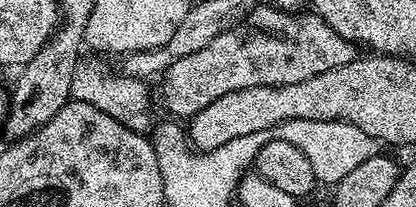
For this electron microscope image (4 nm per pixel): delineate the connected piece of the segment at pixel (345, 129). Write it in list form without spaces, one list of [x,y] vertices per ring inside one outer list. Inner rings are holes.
[[[287,120],[272,129],[270,136],[274,140],[290,142],[290,146],[298,146],[298,150],[306,154],[310,167],[320,182],[335,182],[346,178],[350,170],[362,166],[362,162],[367,162],[382,152],[379,140],[370,138],[370,134],[362,134],[358,126],[350,126],[337,120]]]

